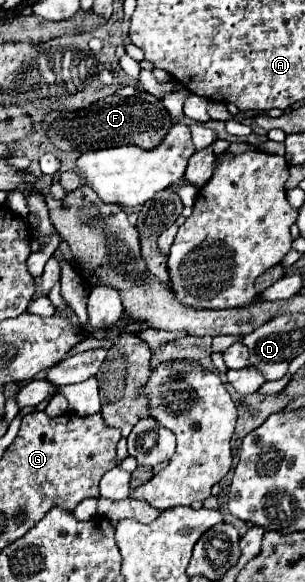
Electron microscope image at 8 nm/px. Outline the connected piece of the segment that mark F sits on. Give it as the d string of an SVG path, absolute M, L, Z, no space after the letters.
M139 91L131 97L111 95L73 113L61 113L51 119L45 117L41 129L49 137L49 143L59 151L85 153L91 149L105 149L105 147L119 147L119 145L135 145L145 151L151 151L161 145L171 125L173 121L167 109L163 107L161 99L145 91Z

